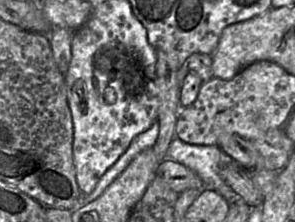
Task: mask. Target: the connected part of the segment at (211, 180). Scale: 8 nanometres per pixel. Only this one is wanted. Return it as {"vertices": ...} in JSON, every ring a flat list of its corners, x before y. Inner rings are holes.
{"vertices":[[174,135,167,158,194,171,202,179,204,189,216,191,230,204,241,199,220,175,222,167,233,160,219,147,185,143]]}

